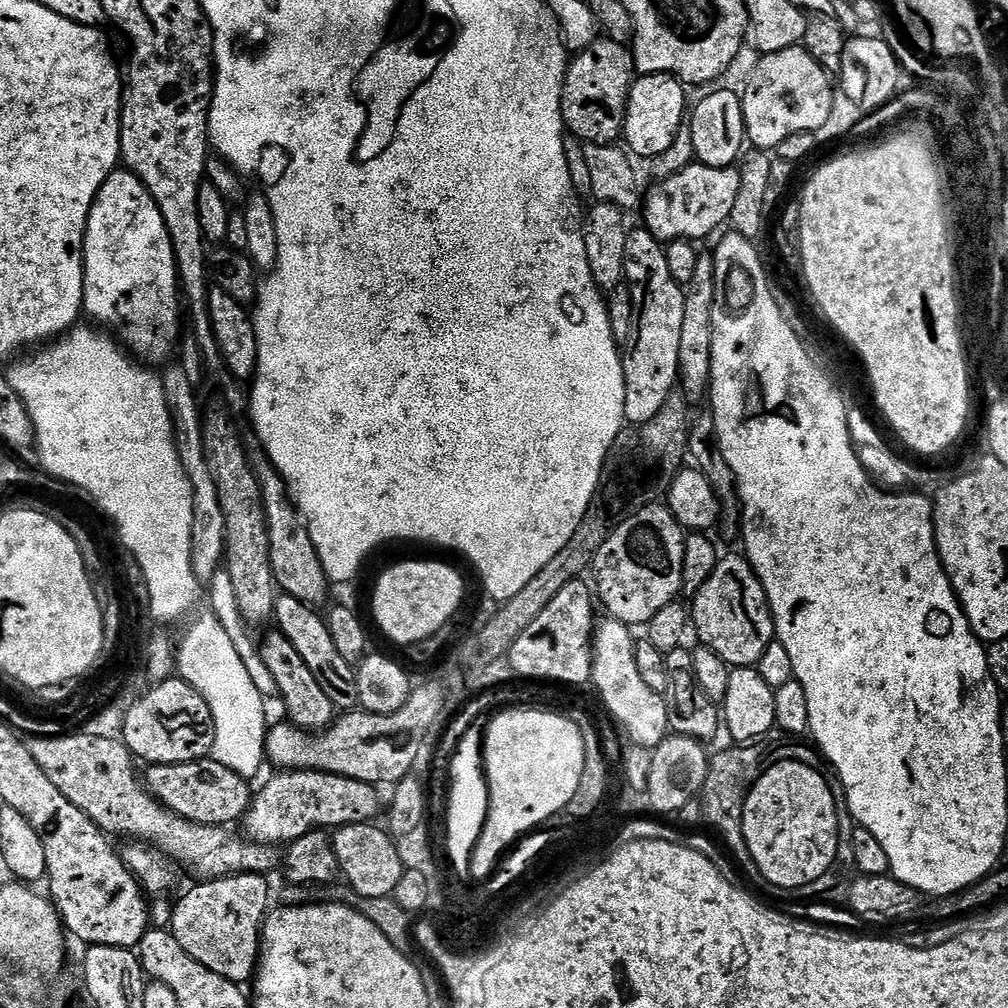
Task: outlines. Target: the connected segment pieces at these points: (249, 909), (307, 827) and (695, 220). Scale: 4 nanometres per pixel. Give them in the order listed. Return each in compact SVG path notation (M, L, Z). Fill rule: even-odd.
M243 872L237 876L223 876L221 880L205 880L193 883L193 888L181 898L172 912L172 937L206 970L218 974L222 978L243 985L244 980L253 979L257 963L260 959L260 938L264 926L264 918L270 911L268 904L267 875L258 872Z
M284 770L276 776L264 789L257 791L252 797L252 804L242 821L243 831L248 839L259 844L273 846L288 846L292 841L302 838L307 832L316 829L335 830L342 826L369 823L376 817L380 806L377 787L373 784L362 783L358 779L348 779L345 776L335 776L329 772L297 772Z
M699 162L690 163L680 173L656 180L649 192L647 189L642 200L643 227L661 242L704 240L729 223L739 184L739 167L715 168Z

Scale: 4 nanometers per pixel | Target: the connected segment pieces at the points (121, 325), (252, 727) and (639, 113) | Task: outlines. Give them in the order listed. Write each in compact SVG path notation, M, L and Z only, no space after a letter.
M114 171L106 182L102 182L94 198L84 235L83 311L87 315L89 312L97 320L93 321L115 336L137 360L148 366L157 366L171 361L177 351L182 336L180 306L182 310L182 289L166 222L154 198L133 172Z
M200 616L178 640L176 654L179 679L185 680L198 694L208 699L212 721L216 727L216 741L212 743L211 759L234 770L234 774L253 778L266 764L266 723L264 724L265 697L250 678L230 637L216 617Z
M667 74L647 75L637 75L636 79L632 81L624 119L622 140L627 151L636 158L639 156L651 158L669 149L670 142L674 142L678 130L685 124L686 113L690 108L688 96L684 93L685 85L676 77Z

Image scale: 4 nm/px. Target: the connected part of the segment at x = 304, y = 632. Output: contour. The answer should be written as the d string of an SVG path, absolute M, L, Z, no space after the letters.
M283 594L276 597L276 610L274 620L279 631L290 640L295 650L298 650L306 666L310 668L323 693L330 698L336 710L352 710L360 703L358 682L356 681L357 669L338 654L338 646L334 646L334 638L330 638L325 617L319 616L315 607L302 603L298 598Z

